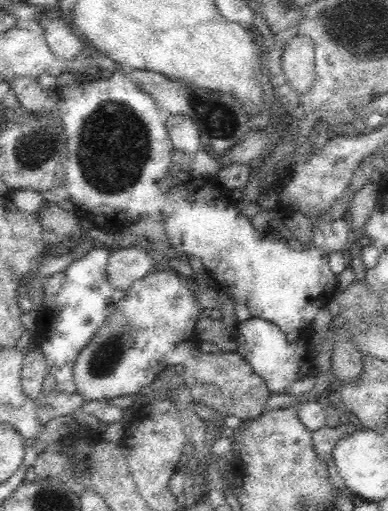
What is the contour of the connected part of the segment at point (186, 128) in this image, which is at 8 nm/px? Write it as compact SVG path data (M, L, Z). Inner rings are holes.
M171 115L168 119L167 127L173 150L190 155L197 153L201 147L201 134L196 121L182 115Z

